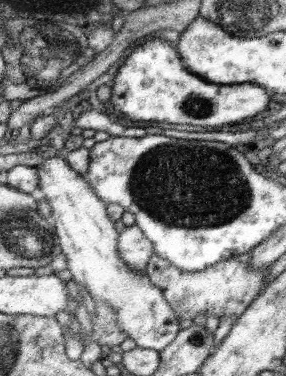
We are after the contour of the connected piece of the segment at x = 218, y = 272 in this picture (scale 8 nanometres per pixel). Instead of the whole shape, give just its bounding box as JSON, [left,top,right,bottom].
[145,252,269,319]

